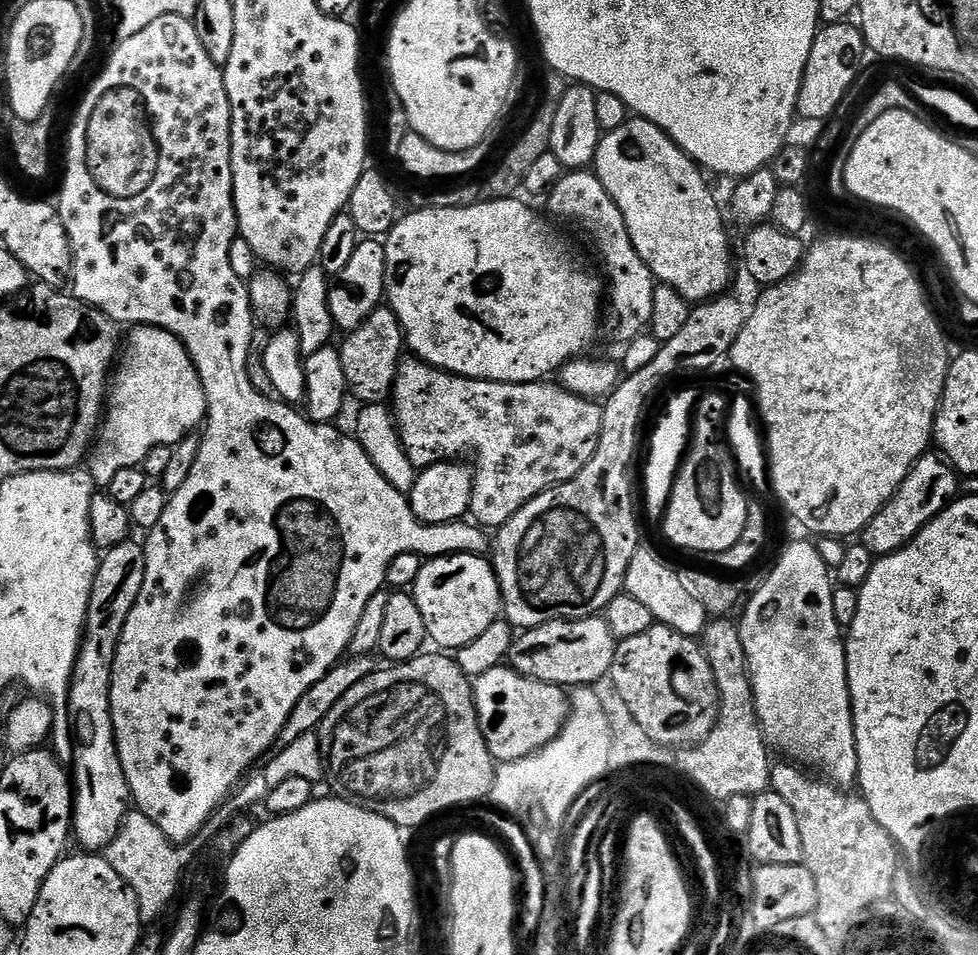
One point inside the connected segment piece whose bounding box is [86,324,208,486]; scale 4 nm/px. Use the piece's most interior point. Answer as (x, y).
(156, 399)

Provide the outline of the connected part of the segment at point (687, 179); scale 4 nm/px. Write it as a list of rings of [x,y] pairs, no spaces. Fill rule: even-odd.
[[[629,118],[622,126],[604,132],[596,151],[594,171],[602,186],[606,186],[606,194],[622,210],[634,250],[638,250],[642,262],[646,262],[659,283],[670,286],[689,302],[707,302],[729,289],[732,252],[728,249],[728,232],[720,208],[704,181],[705,173],[662,129],[648,120]]]

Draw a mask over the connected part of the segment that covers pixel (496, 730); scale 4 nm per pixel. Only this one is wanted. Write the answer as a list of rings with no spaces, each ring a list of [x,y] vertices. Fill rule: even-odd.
[[[501,666],[486,670],[486,674],[475,677],[472,685],[472,697],[476,703],[476,713],[482,734],[486,738],[486,746],[490,750],[493,761],[507,762],[521,760],[534,754],[539,748],[545,748],[564,728],[570,711],[570,696],[559,684],[547,684],[541,680],[531,680],[516,672],[511,666]]]

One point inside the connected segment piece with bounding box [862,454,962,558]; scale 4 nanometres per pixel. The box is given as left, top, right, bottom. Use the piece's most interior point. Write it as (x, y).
(931, 485)

